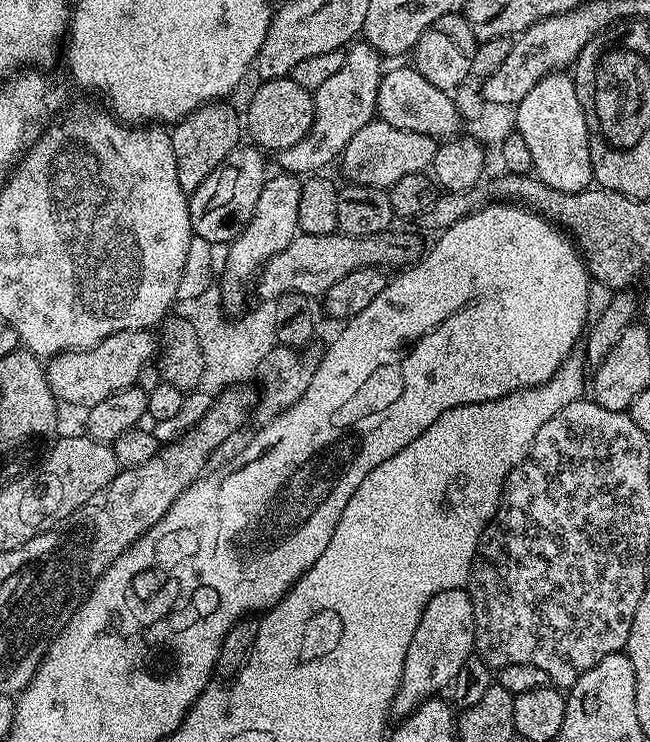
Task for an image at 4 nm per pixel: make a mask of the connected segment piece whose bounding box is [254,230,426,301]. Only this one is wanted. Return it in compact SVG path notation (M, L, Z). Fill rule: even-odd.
M339 230L328 234L297 234L294 242L290 242L290 246L286 246L286 250L274 254L274 258L265 262L255 281L255 291L256 288L260 291L259 299L261 301L276 301L288 292L297 292L309 298L323 297L330 290L330 286L334 286L334 282L342 282L342 278L346 278L346 274L359 268L379 268L381 270L411 268L424 255L426 244L423 244L412 232L396 231L379 232L373 236L346 236Z

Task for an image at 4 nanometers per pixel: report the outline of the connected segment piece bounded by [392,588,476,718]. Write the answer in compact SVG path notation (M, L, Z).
M464 588L442 590L430 598L414 638L410 638L410 650L406 650L406 662L402 670L402 682L392 703L392 712L403 718L426 700L451 685L453 678L462 670L462 662L474 655L476 646L476 615L472 597Z

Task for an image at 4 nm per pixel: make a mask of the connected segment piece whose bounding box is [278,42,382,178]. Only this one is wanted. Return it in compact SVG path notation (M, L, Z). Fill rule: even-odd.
M356 42L344 52L342 70L322 82L314 90L314 122L312 128L300 142L294 142L285 152L279 153L279 167L289 174L301 178L309 174L319 173L328 163L339 161L344 147L362 130L362 126L369 124L376 116L378 102L378 86L382 75L380 68L382 56L367 42ZM361 43L361 44L360 44Z

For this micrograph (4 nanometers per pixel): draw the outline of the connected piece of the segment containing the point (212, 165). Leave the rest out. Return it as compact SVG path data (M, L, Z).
M213 102L202 104L190 114L175 121L171 129L172 145L174 146L174 158L178 166L178 186L191 194L214 174L214 170L241 143L242 120L231 103Z

